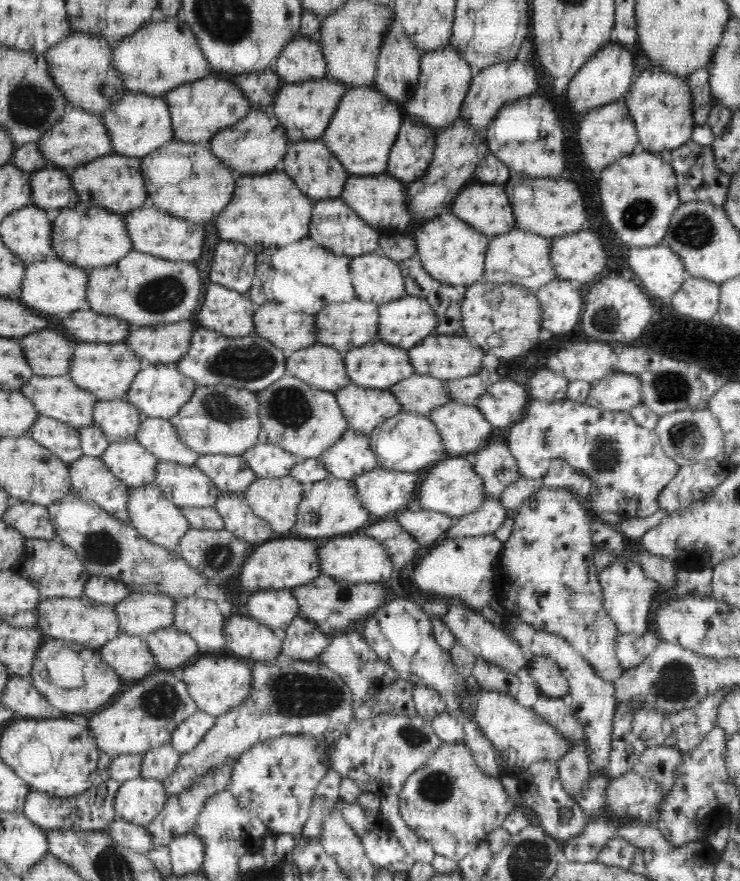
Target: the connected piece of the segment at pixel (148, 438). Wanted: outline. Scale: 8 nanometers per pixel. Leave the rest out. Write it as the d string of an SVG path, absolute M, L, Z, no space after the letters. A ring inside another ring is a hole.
M142 418L132 439L164 461L192 466L200 456L180 441L174 425L163 418Z

